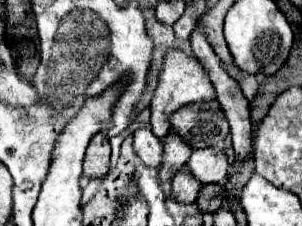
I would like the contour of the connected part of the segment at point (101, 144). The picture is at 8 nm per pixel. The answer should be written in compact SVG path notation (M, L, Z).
M96 134L84 158L84 174L88 178L102 178L110 170L110 144L104 134Z

